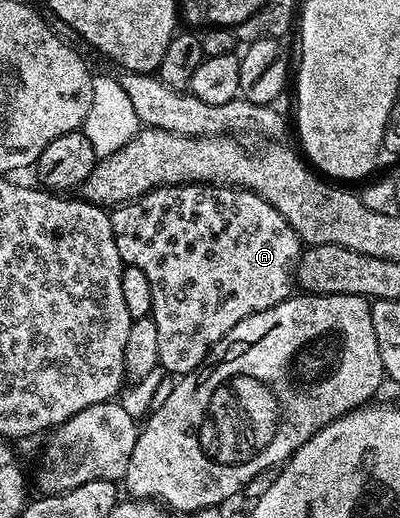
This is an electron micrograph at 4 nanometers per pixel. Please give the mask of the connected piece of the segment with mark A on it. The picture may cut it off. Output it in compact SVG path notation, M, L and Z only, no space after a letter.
M177 184L152 189L143 193L137 200L120 204L112 209L109 217L115 246L119 246L122 265L143 270L147 282L151 282L151 302L153 303L152 318L155 330L159 330L159 358L158 365L164 368L170 377L180 378L188 372L194 372L205 361L207 354L231 330L231 326L239 326L243 318L255 314L259 310L267 310L279 302L289 299L295 292L295 269L297 261L301 258L303 243L279 211L271 206L259 194L240 187L221 187L218 184Z

